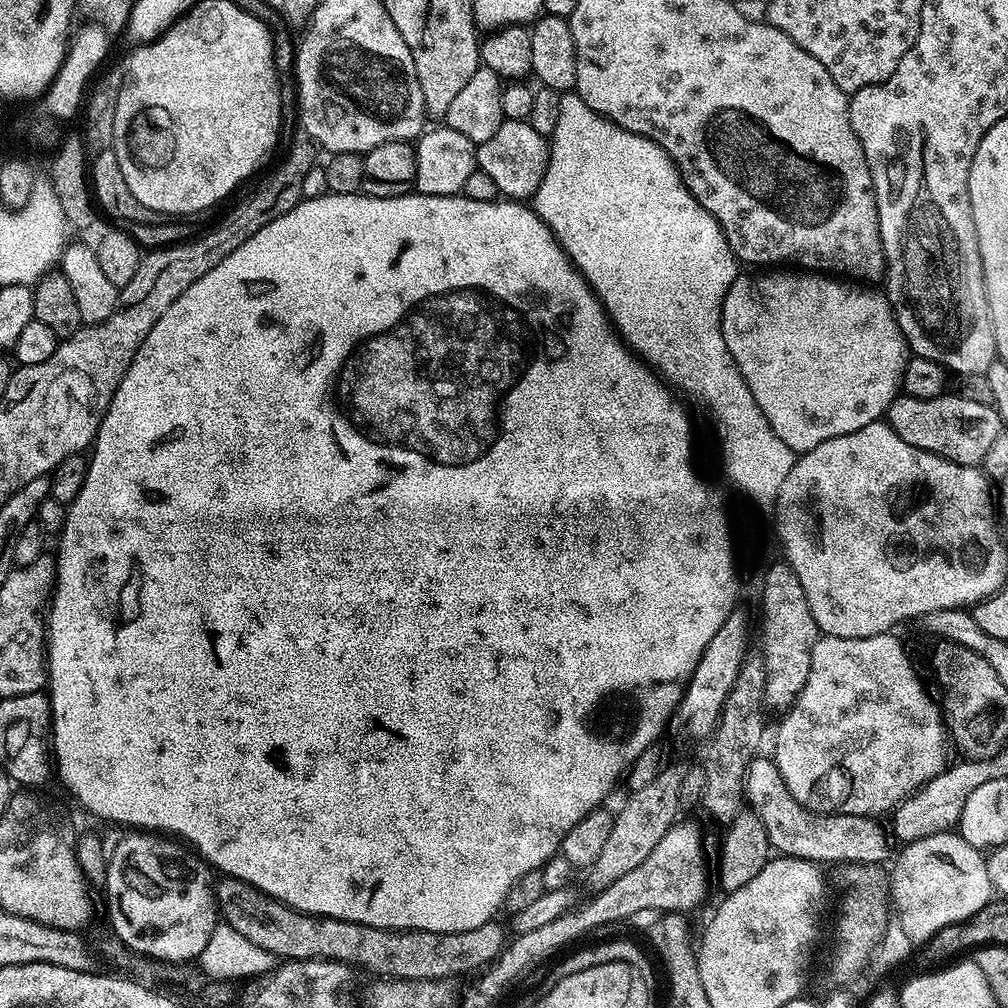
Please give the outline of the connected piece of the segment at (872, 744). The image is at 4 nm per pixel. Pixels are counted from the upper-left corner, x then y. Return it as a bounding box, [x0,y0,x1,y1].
[774,634,950,817]

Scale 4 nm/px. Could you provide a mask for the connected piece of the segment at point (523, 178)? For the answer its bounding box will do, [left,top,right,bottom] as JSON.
[476,119,550,202]

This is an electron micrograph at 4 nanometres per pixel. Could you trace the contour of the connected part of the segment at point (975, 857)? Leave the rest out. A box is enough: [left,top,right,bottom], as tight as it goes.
[890,831,994,945]

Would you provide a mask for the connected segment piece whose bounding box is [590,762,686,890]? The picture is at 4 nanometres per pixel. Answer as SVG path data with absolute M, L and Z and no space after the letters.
M672 762L662 770L662 774L658 774L658 778L653 778L647 786L642 786L642 790L631 790L627 793L628 801L620 809L615 809L614 827L610 830L602 854L598 854L598 862L591 866L593 889L610 886L618 882L622 874L630 874L630 870L639 866L650 855L650 850L654 850L654 846L662 842L666 830L670 830L677 823L679 816L676 815L681 815L682 812L682 778L686 778L685 765Z

